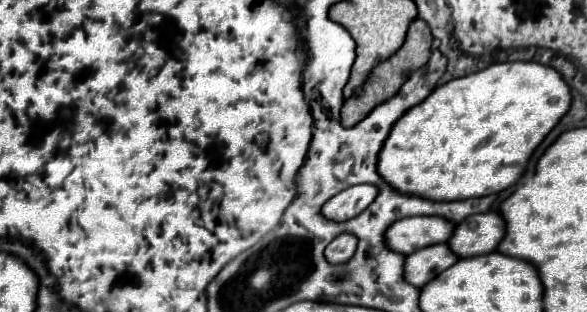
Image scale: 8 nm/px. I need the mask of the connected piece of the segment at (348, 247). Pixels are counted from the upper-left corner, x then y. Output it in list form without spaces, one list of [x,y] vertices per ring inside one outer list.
[[[341,234],[333,242],[327,244],[325,258],[331,264],[343,264],[343,262],[351,260],[351,256],[355,254],[355,248],[357,248],[357,238],[349,236],[349,234]]]

